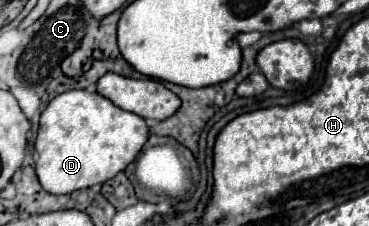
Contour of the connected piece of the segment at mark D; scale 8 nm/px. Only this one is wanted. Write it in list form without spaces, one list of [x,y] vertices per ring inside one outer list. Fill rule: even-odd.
[[[87,90],[63,92],[41,114],[35,140],[35,170],[39,182],[49,194],[71,194],[103,184],[135,160],[147,138],[149,128],[141,116],[117,108],[101,94]]]

